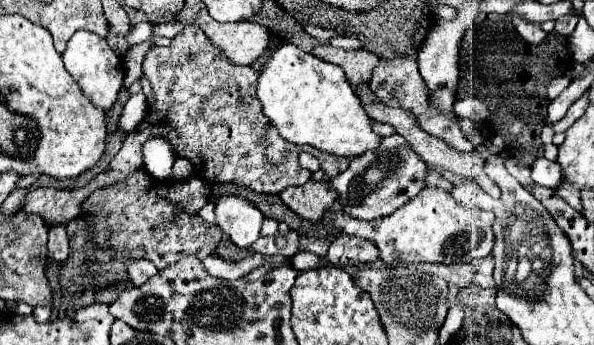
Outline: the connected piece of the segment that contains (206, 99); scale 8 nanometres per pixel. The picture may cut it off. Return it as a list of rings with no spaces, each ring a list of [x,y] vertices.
[[[185,26],[173,38],[169,48],[153,46],[145,56],[143,74],[151,82],[153,104],[149,106],[147,118],[133,132],[125,134],[121,150],[109,162],[107,170],[77,190],[37,188],[27,194],[21,210],[27,214],[35,212],[53,224],[67,224],[75,220],[81,214],[81,202],[87,194],[99,186],[111,186],[143,166],[141,144],[153,136],[169,140],[175,154],[187,158],[195,168],[195,176],[205,182],[235,182],[265,194],[279,194],[287,186],[301,186],[311,178],[311,172],[301,168],[297,162],[297,156],[303,150],[321,162],[321,170],[327,178],[335,178],[349,166],[349,158],[285,142],[263,114],[261,102],[255,94],[259,78],[257,72],[251,66],[231,64],[225,54],[209,42],[199,26]]]

